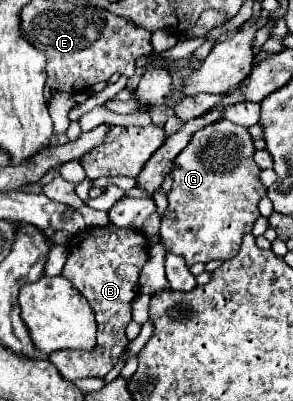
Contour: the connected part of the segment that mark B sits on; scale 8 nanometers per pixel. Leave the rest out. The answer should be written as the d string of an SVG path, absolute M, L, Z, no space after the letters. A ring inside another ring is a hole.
M107 224L103 228L85 228L83 232L75 234L69 242L69 256L63 268L63 276L69 278L75 288L87 298L91 310L95 312L95 320L97 320L97 344L93 350L57 350L49 356L49 360L55 364L55 368L59 370L59 374L65 380L77 380L77 378L89 378L89 376L97 376L103 378L121 358L121 352L127 346L127 338L125 338L125 328L131 322L131 302L135 300L137 292L139 292L139 272L143 268L143 264L149 258L149 240L145 238L145 234L141 230L135 228L119 228L113 224Z

